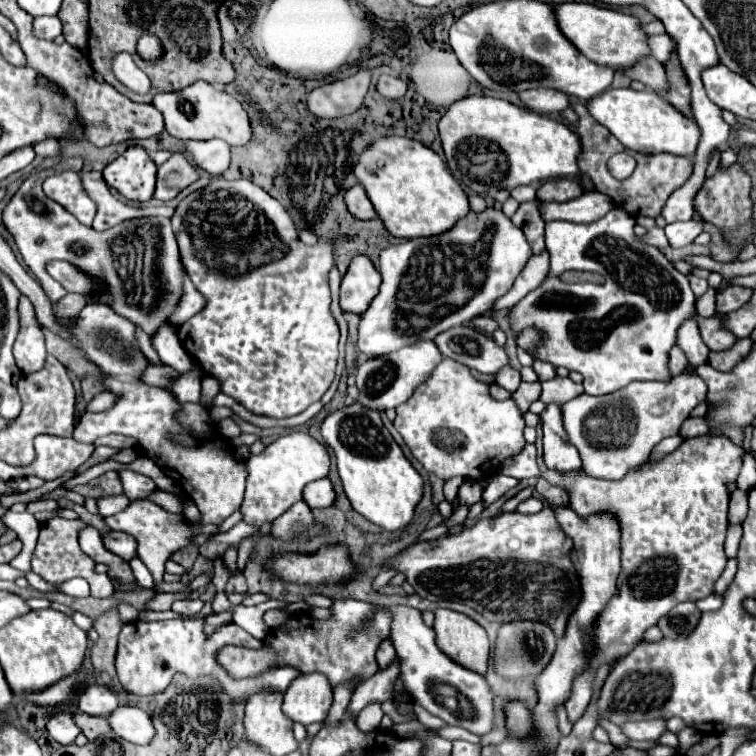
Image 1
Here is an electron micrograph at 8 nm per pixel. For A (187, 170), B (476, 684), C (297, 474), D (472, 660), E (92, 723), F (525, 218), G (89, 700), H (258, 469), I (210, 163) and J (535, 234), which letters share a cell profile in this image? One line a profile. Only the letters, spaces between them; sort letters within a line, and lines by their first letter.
A
B
C H
D
E
F J
G
I

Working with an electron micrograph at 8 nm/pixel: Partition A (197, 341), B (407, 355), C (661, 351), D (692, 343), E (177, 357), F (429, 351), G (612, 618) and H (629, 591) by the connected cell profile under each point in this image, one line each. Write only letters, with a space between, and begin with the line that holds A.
A
B F
C
D
E
G H

